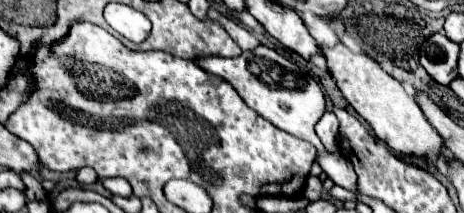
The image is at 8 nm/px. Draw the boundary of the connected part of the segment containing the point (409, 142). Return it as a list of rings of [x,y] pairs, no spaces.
[[[338,43],[336,47],[320,45],[322,55],[326,57],[326,65],[330,75],[334,77],[338,89],[346,97],[346,101],[354,107],[354,111],[372,127],[378,139],[386,141],[394,151],[400,151],[404,155],[416,155],[416,157],[434,157],[434,161],[440,161],[444,155],[442,137],[434,131],[434,127],[426,121],[422,109],[418,103],[406,93],[400,81],[396,81],[392,75],[388,75],[374,59],[370,59],[364,53],[354,53],[346,45]]]

